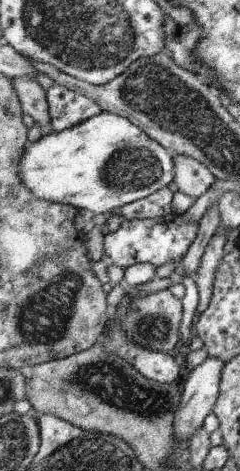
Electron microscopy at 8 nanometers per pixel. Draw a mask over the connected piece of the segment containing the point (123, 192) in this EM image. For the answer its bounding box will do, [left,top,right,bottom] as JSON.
[19,111,174,216]

